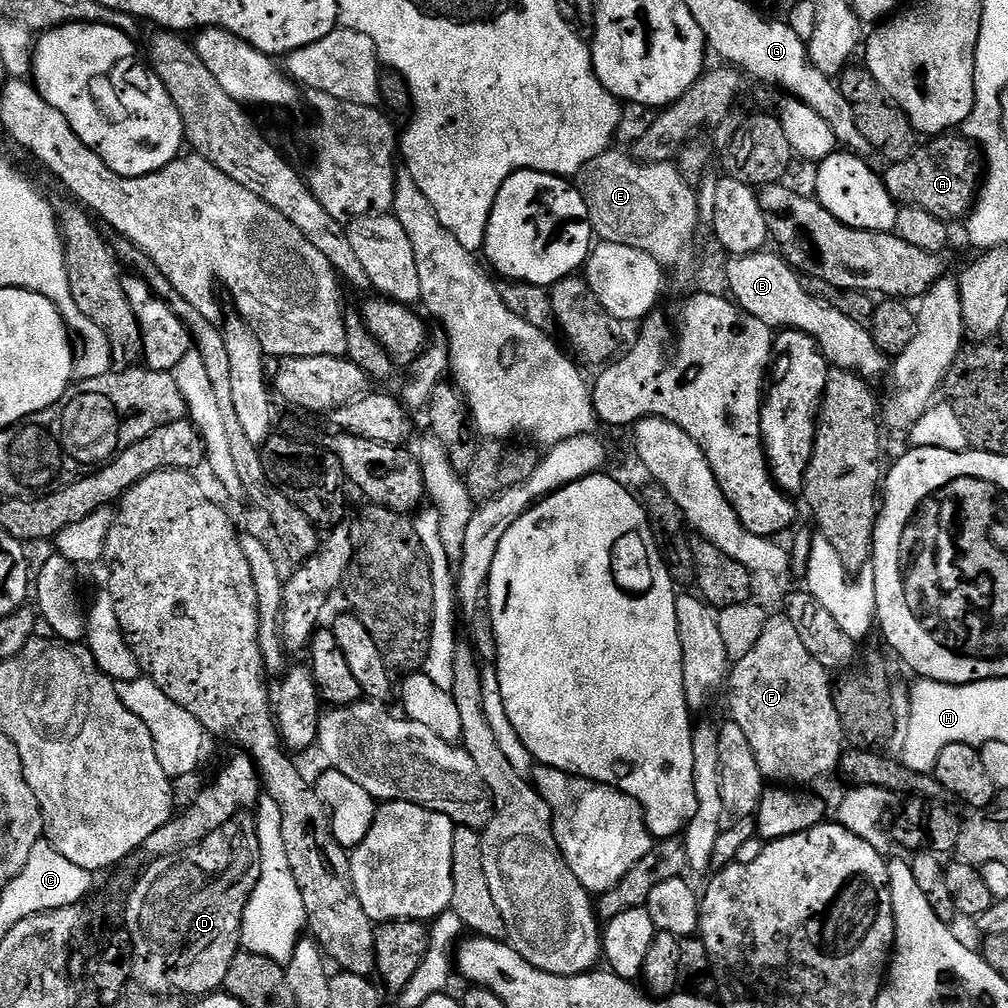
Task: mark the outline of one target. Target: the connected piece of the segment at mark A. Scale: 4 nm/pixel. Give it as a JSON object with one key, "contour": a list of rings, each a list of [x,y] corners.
{"contour":[[[941,134],[921,143],[910,158],[897,164],[889,163],[882,179],[886,190],[897,205],[913,204],[930,210],[934,218],[953,222],[972,211],[984,178],[984,158],[979,148],[962,134]]]}

